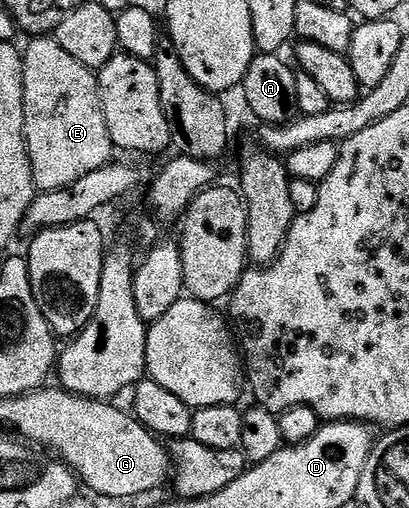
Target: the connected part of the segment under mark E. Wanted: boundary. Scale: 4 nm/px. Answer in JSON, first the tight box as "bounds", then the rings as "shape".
{"bounds":[22,35,113,192],"shape":[[[51,35],[27,41],[28,49],[22,52],[24,62],[24,137],[28,157],[32,163],[32,180],[40,192],[49,192],[70,186],[78,178],[86,178],[94,170],[106,166],[113,159],[112,139],[106,130],[106,118],[100,105],[100,87],[96,84],[97,73],[82,66],[78,58],[62,50]]]}

